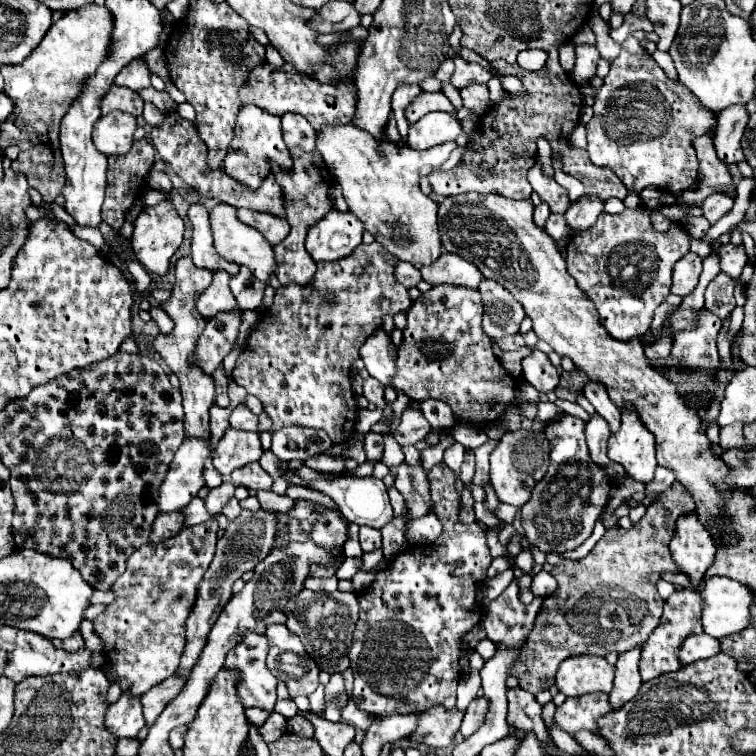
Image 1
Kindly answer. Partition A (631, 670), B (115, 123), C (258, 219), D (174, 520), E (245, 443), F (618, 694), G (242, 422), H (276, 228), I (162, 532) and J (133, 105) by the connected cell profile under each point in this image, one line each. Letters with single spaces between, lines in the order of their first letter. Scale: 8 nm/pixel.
A F
B
C H
D I
E
G
J

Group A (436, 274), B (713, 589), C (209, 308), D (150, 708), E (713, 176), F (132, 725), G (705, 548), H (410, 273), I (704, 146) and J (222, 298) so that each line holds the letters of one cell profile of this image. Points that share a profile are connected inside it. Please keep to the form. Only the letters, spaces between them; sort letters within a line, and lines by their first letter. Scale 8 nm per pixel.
A
B
C J
D
E I
F
G
H

